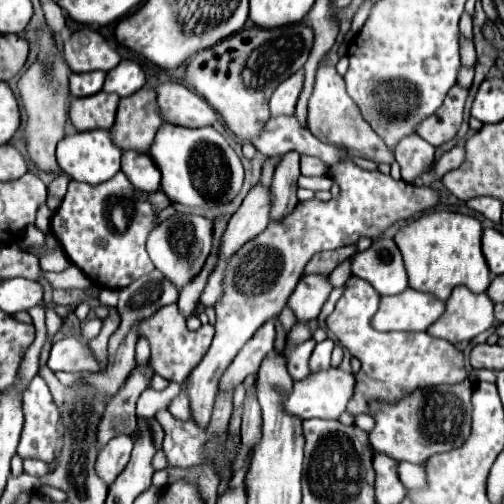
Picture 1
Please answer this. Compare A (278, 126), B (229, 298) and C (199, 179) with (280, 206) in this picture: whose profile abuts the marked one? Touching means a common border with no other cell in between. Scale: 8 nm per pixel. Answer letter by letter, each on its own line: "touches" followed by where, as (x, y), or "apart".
A: touches (291, 150)
B: touches (287, 215)
C: apart

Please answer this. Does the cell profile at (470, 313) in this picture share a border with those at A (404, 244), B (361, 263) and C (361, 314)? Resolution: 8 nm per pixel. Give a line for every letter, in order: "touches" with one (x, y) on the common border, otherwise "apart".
A: touches (467, 288)
B: apart
C: touches (440, 338)

